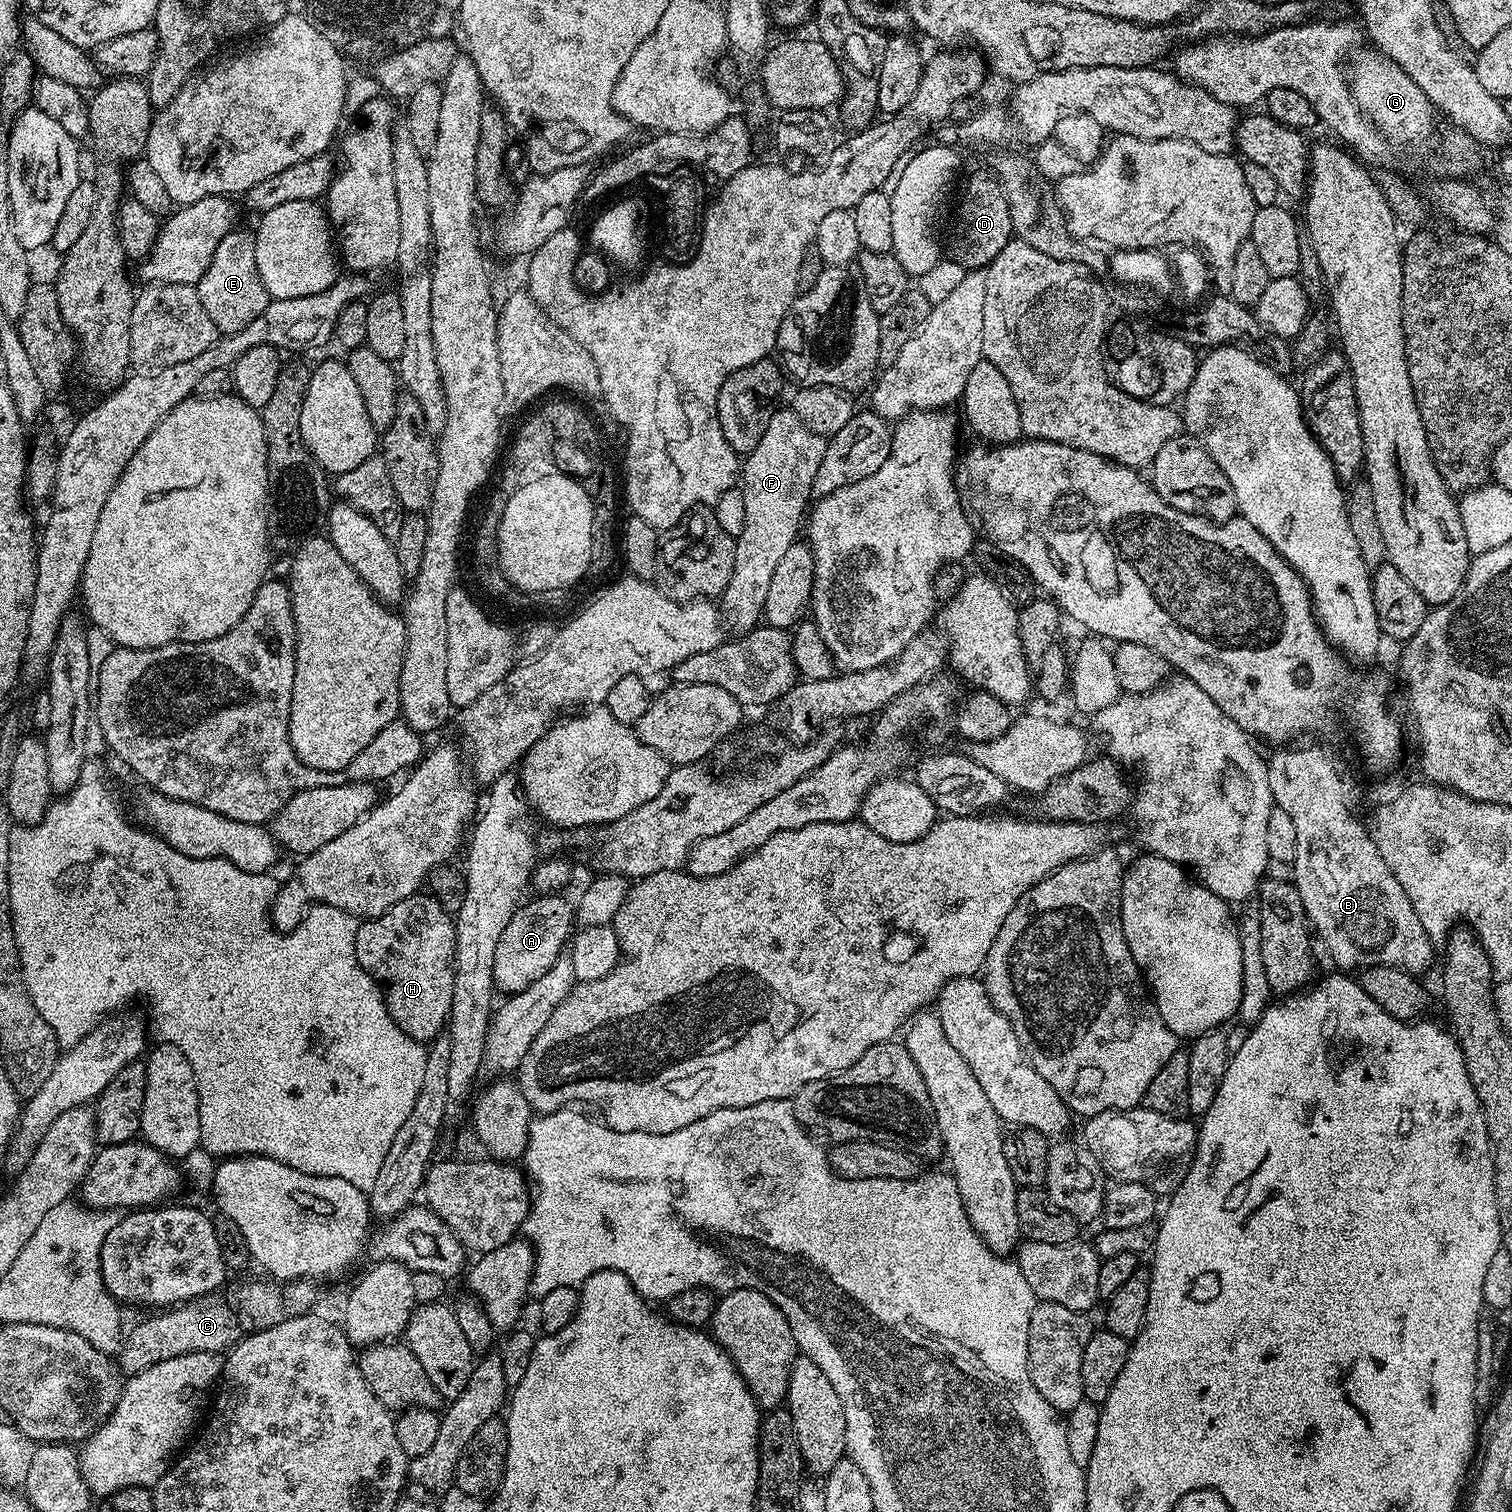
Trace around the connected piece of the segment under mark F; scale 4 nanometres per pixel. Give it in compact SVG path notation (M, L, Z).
M780 406L770 418L766 434L758 438L758 446L754 446L754 450L743 457L742 491L746 498L746 526L742 526L742 534L735 537L734 574L730 574L730 582L722 597L722 616L729 629L737 628L737 633L743 634L751 632L761 623L770 577L774 575L782 554L786 554L786 550L797 543L799 536L796 535L799 532L801 535L802 521L813 499L812 483L818 474L818 466L822 466L822 454L826 454L827 445L828 440L807 428L791 407Z

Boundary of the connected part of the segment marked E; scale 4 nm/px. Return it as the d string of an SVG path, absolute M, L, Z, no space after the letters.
M234 230L218 242L218 250L214 250L214 258L196 283L195 290L202 302L202 310L210 314L217 333L233 336L242 326L250 326L258 314L266 310L269 294L262 278L258 274L256 261L256 238L251 231Z

